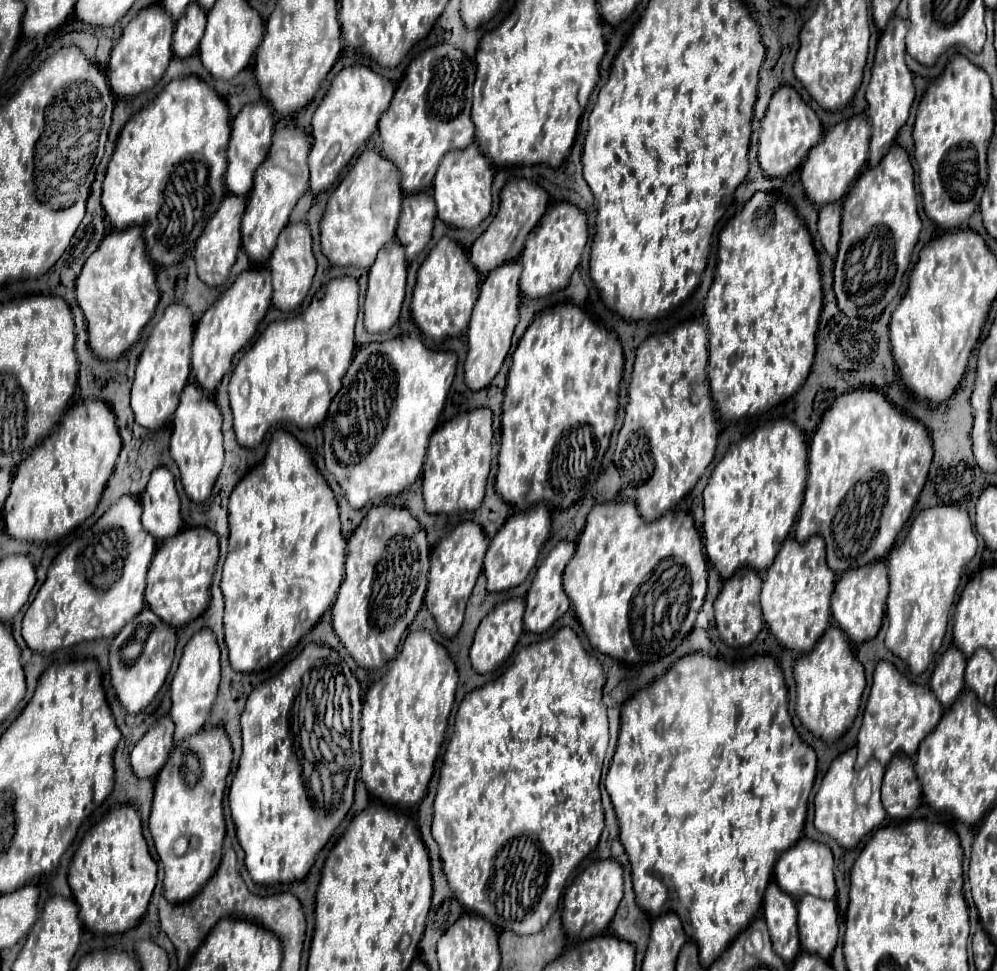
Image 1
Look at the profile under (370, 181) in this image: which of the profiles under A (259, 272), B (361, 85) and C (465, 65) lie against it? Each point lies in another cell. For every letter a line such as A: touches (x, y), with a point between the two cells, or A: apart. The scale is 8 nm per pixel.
A: apart
B: touches (341, 175)
C: touches (395, 166)

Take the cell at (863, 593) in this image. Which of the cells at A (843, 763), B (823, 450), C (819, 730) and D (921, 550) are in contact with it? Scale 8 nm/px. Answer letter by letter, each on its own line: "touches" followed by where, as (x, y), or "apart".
A: apart
B: touches (861, 565)
C: touches (844, 633)
D: touches (888, 588)

